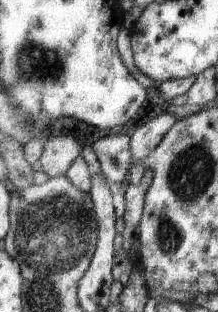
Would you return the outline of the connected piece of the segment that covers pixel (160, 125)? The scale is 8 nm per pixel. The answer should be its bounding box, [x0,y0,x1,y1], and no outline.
[131,110,180,165]

